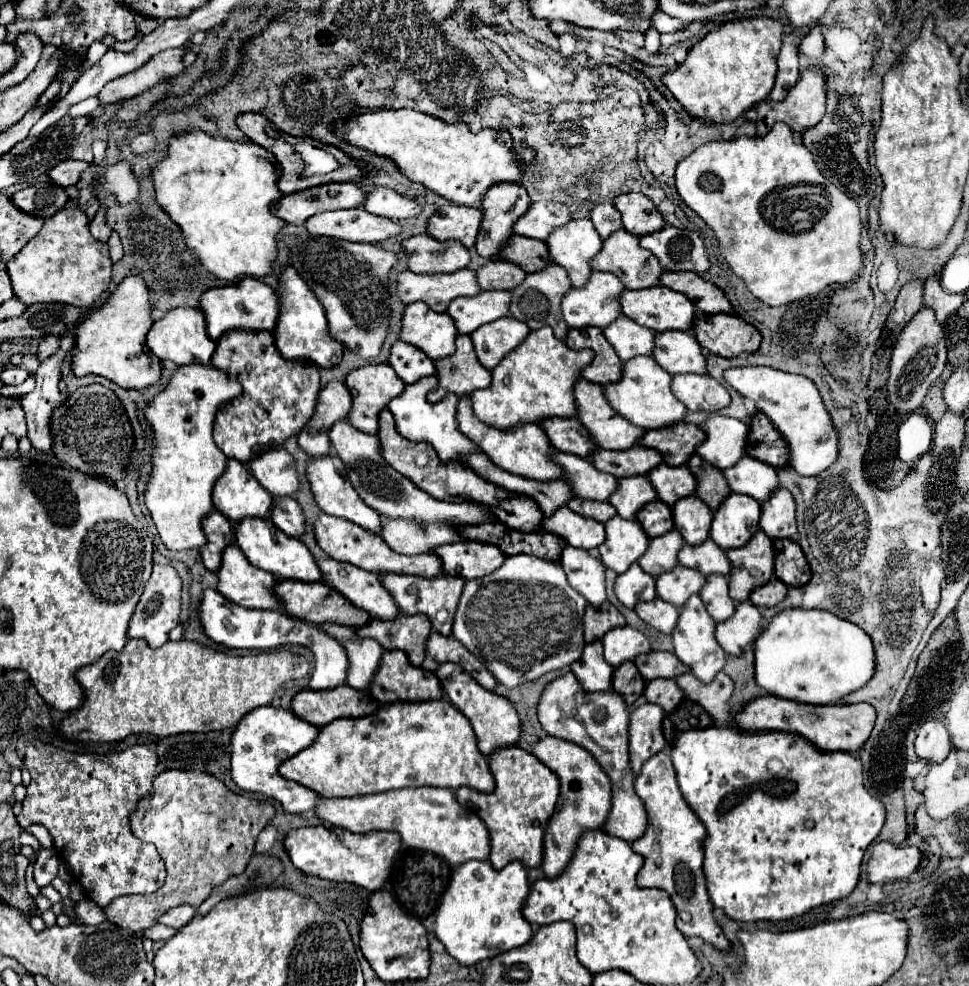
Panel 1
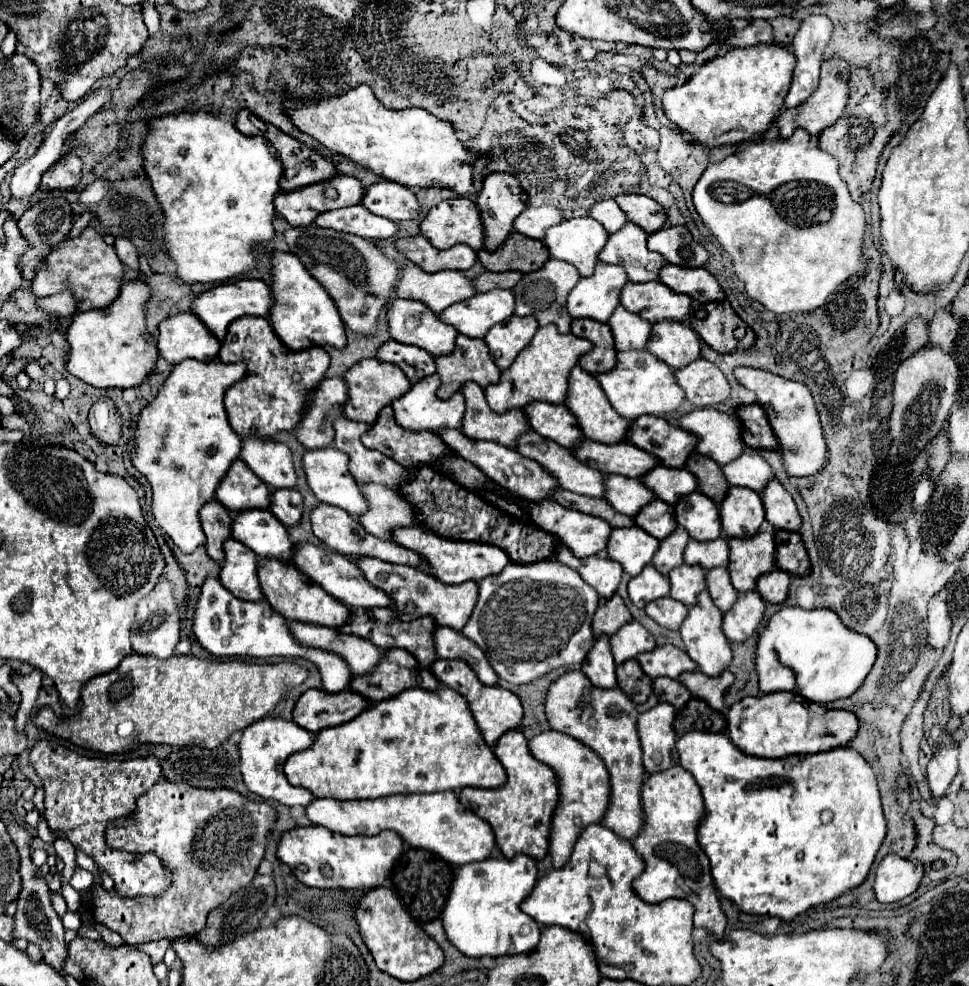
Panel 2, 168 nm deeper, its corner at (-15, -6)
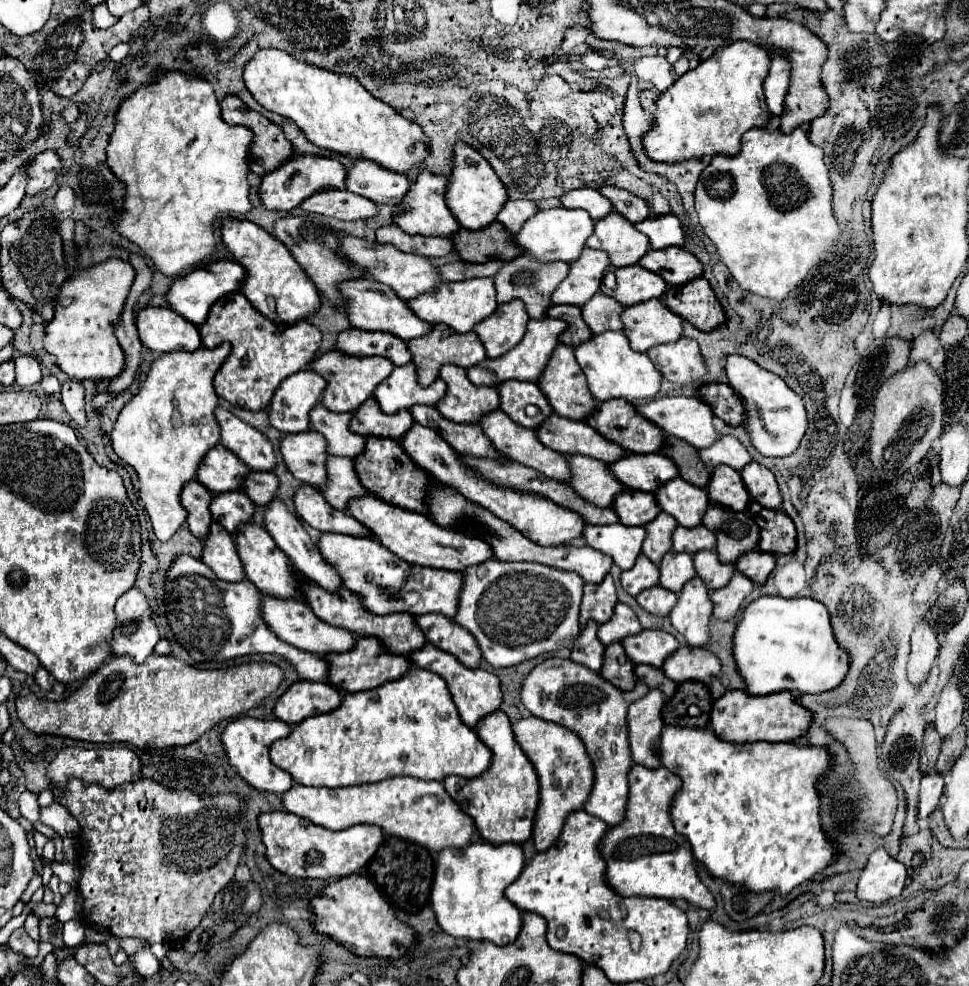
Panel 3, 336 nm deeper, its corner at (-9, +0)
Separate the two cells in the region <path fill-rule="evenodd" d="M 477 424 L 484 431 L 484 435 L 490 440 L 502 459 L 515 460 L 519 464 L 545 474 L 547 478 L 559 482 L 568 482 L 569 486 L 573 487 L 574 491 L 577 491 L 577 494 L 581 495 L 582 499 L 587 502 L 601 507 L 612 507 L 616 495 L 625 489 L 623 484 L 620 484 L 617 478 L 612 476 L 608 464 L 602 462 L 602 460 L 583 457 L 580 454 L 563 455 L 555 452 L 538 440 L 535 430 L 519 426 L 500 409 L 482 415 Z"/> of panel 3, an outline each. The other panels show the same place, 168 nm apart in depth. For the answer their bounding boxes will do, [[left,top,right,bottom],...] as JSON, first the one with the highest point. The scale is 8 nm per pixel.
[[477,409,571,482],[565,454,625,507]]

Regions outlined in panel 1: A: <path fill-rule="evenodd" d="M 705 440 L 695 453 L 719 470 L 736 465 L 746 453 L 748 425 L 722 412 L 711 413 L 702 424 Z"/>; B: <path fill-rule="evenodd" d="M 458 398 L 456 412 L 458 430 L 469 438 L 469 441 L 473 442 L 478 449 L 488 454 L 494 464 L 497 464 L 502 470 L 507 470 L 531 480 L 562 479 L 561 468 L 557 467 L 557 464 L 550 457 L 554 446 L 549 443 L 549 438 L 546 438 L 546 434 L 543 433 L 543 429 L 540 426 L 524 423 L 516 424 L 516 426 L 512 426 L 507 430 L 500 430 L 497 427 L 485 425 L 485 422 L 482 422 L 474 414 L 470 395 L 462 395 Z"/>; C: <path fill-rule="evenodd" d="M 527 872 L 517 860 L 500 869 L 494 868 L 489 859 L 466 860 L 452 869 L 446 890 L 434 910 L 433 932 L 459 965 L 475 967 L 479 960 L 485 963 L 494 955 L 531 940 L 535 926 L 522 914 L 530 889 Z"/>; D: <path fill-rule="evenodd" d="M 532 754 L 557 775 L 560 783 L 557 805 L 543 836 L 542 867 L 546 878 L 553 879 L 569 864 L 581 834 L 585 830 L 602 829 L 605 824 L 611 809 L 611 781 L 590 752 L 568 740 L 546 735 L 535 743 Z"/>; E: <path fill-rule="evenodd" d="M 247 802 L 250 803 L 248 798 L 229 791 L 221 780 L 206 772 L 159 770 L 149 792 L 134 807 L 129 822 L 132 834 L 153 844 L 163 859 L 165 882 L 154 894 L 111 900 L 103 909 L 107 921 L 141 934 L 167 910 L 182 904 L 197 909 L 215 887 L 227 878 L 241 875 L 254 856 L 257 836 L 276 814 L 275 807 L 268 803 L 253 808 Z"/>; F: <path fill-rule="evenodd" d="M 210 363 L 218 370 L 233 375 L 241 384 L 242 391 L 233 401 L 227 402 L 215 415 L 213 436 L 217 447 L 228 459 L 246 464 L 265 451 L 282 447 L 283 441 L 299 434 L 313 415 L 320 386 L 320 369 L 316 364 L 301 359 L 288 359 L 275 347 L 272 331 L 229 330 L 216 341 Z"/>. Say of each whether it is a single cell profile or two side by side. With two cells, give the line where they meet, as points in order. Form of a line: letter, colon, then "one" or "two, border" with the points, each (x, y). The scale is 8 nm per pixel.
A: one
B: one
C: one
D: one
E: one
F: one

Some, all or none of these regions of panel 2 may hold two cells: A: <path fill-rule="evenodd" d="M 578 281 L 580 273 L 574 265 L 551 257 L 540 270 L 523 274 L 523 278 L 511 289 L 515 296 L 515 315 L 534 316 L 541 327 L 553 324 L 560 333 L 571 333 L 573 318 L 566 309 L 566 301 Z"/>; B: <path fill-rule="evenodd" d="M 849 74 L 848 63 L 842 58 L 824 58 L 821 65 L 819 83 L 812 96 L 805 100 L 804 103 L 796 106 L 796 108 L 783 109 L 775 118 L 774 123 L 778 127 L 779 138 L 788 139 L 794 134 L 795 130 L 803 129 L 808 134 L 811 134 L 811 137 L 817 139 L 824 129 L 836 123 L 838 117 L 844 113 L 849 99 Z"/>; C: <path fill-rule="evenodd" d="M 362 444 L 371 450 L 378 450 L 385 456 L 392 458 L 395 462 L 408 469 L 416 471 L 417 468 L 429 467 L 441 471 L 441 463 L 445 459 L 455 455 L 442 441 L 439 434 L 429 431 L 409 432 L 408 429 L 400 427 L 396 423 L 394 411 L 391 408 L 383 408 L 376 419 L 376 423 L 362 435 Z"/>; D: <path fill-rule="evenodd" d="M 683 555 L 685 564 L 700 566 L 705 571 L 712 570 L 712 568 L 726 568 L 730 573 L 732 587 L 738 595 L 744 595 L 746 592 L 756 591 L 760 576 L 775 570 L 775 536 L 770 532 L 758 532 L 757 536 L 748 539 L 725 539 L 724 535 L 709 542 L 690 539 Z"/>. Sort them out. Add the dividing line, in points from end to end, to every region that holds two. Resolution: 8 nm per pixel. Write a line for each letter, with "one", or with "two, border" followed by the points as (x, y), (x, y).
A: one
B: one
C: one
D: two, border (727, 539), (726, 541), (729, 546), (729, 563), (727, 568)

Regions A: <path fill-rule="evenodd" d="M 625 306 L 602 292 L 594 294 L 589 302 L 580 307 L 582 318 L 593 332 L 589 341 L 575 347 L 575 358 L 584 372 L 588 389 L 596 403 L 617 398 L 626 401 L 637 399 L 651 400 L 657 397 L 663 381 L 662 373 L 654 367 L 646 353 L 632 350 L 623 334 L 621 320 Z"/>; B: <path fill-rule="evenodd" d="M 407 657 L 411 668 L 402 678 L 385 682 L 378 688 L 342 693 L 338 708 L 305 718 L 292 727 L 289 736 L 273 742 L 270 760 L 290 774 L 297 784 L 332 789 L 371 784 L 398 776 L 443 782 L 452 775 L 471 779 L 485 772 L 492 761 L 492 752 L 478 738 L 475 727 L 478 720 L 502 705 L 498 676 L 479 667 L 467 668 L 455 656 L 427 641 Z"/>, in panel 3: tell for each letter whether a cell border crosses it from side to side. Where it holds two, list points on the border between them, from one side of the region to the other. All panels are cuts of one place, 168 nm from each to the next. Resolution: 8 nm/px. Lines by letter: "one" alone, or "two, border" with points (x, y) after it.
A: two, border (622, 331), (605, 329), (593, 334)
B: two, border (411, 665), (433, 671), (445, 681), (459, 717), (474, 729)

